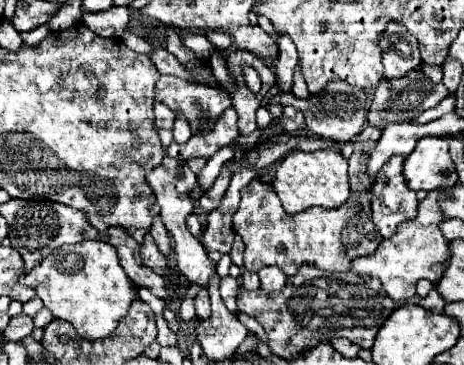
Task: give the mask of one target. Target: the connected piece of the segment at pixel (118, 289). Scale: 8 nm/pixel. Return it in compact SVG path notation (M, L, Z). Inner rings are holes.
M82 241L76 245L62 245L30 273L20 277L20 283L32 287L56 319L74 325L84 339L108 337L120 317L128 313L130 305L138 299L138 285L128 279L120 267L116 247L106 241Z

